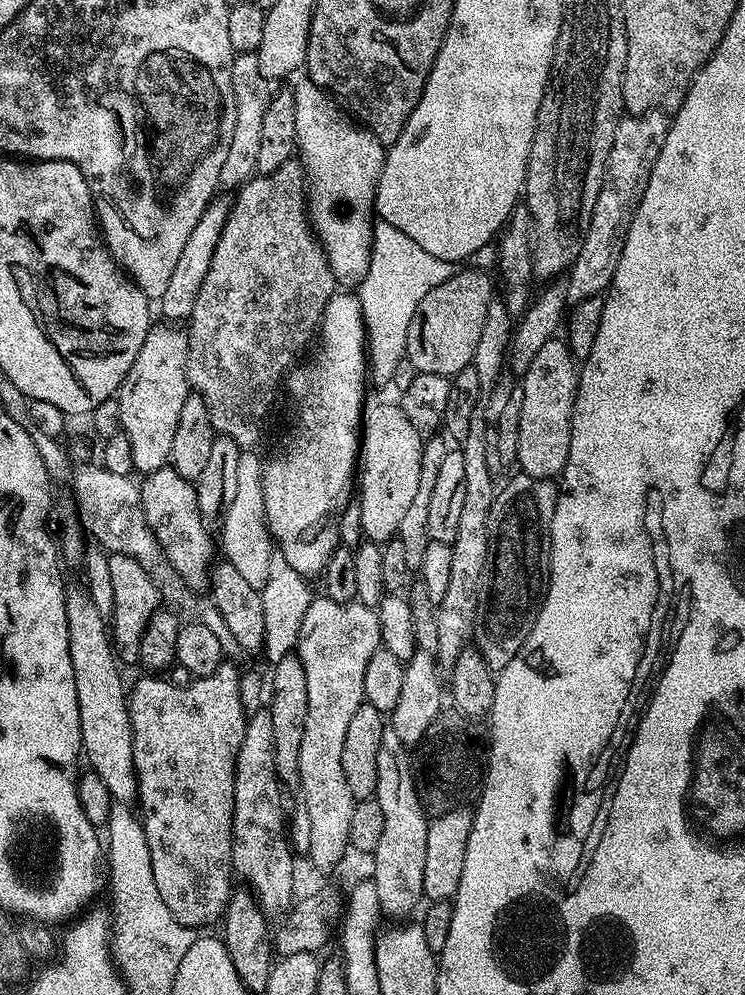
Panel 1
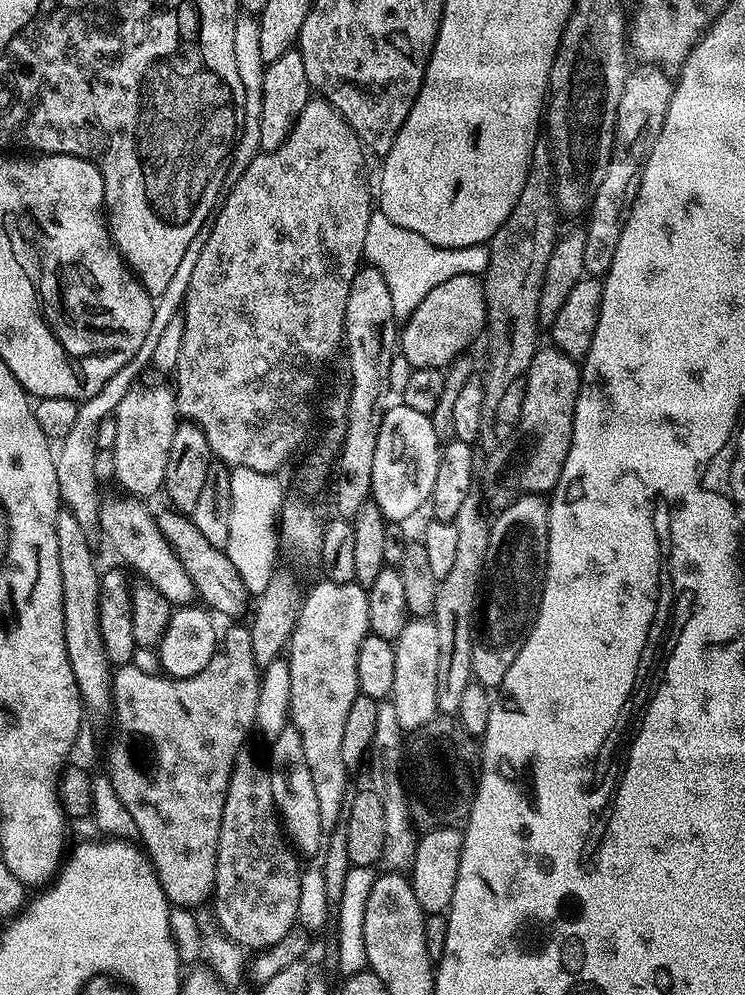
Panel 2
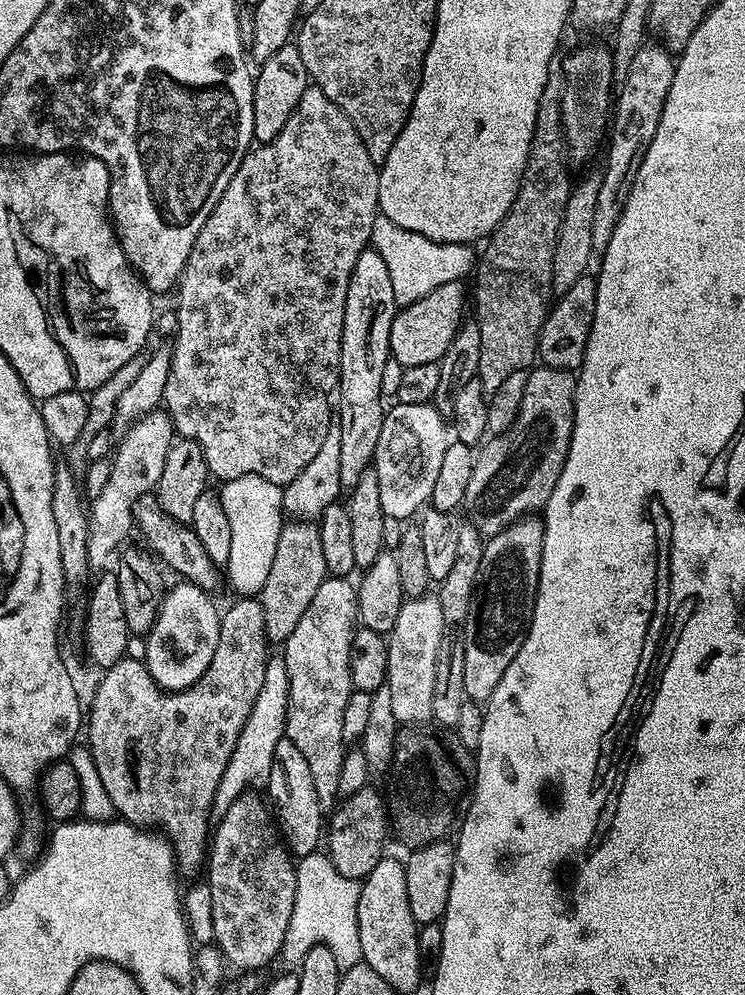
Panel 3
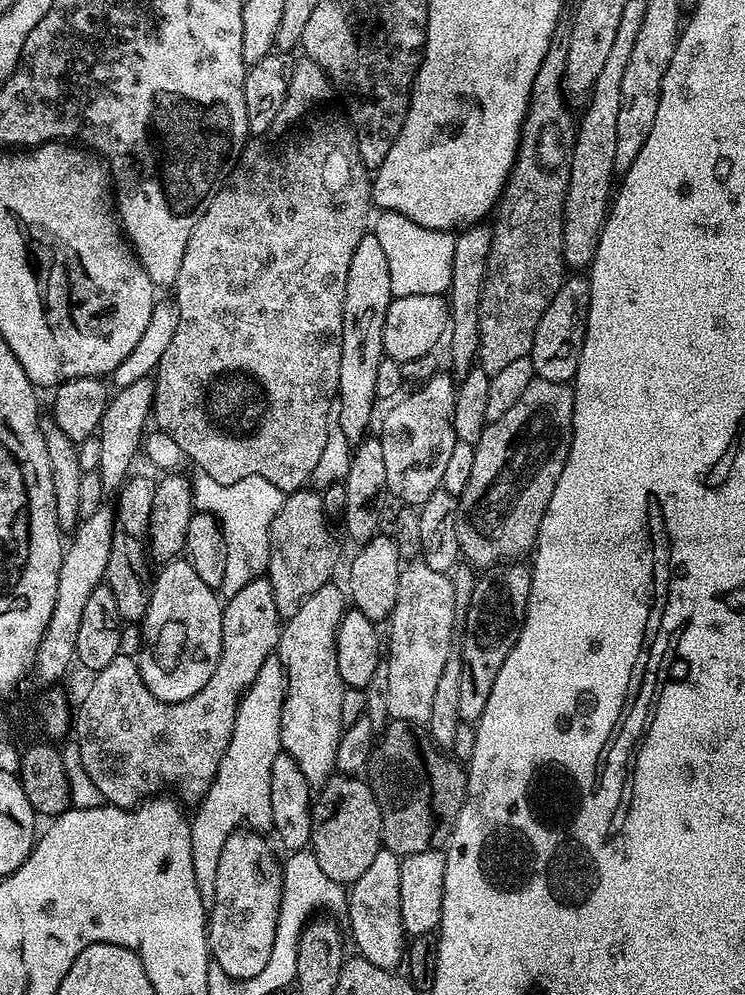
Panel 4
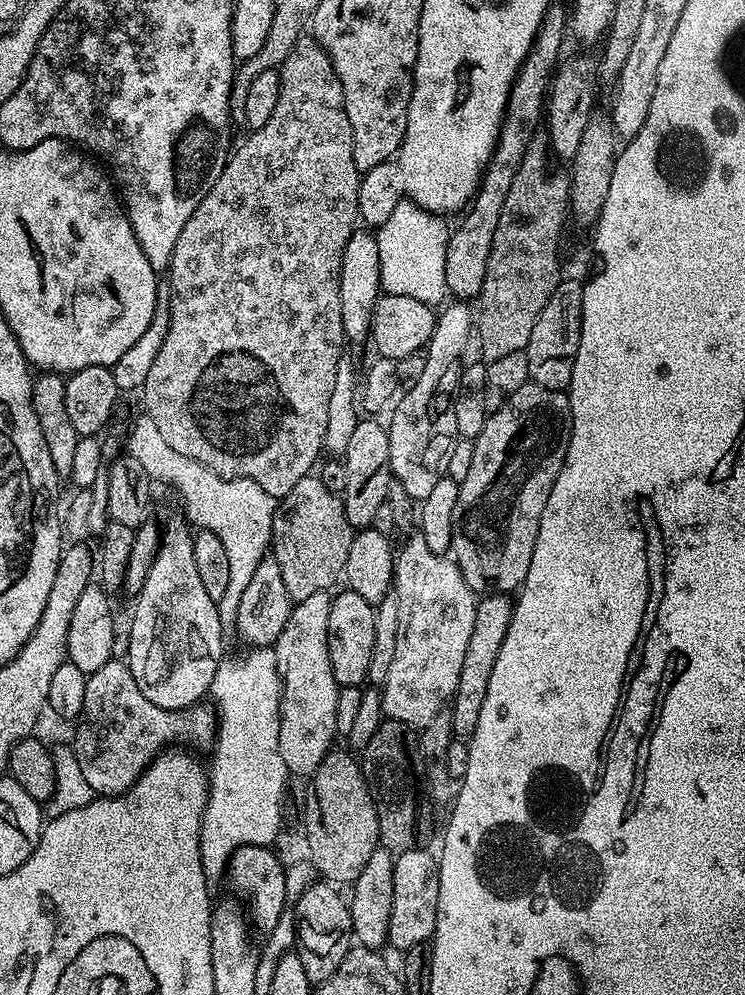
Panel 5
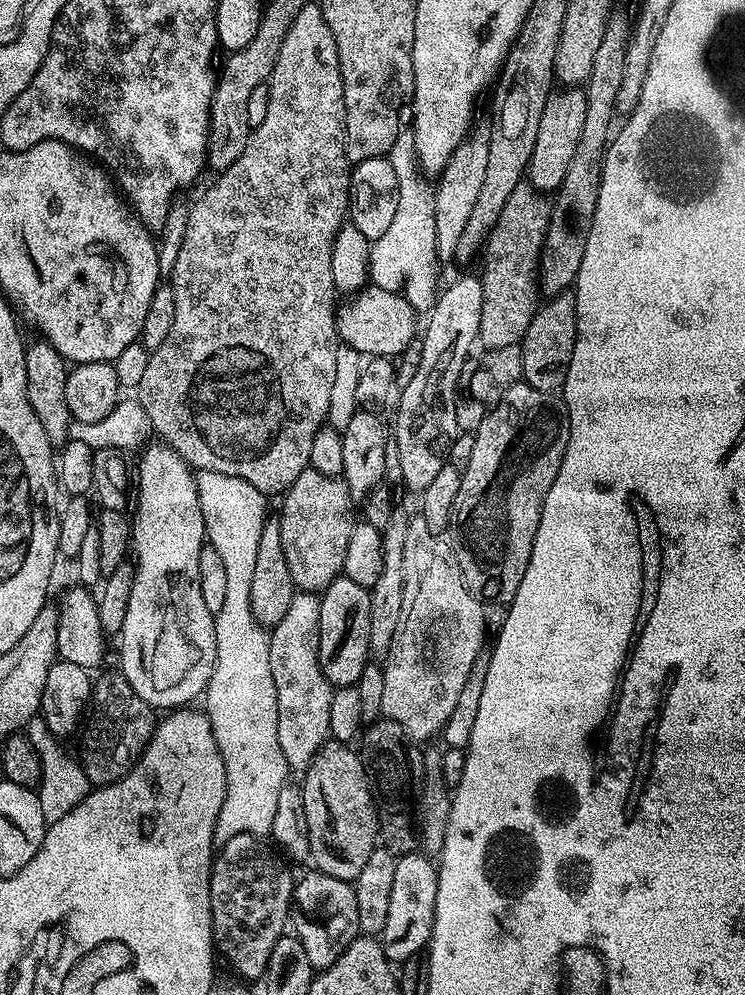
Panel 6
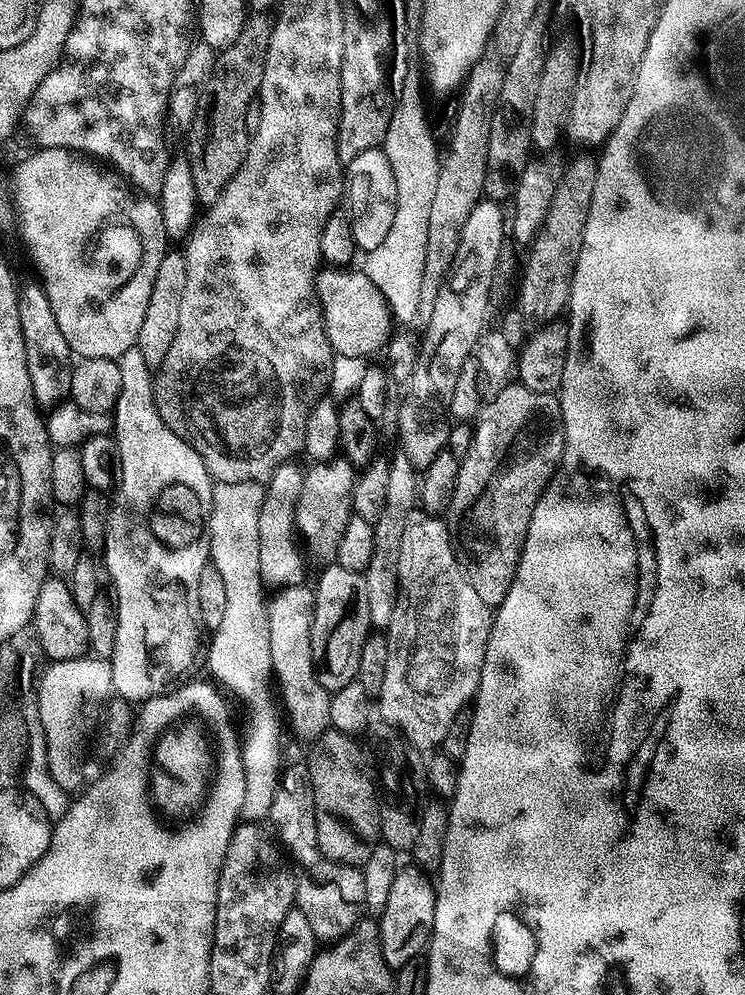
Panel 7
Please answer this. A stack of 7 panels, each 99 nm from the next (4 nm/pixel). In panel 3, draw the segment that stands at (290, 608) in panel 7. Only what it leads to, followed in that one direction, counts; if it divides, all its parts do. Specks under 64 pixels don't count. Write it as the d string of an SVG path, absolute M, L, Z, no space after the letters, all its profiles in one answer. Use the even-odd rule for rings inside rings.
M333 576L318 586L318 594L314 594L314 602L306 606L306 614L294 626L294 634L282 645L282 662L288 675L288 717L284 723L284 731L290 742L302 752L310 766L314 789L324 810L331 809L338 800L338 777L341 776L342 762L346 751L346 741L342 738L342 713L346 710L346 702L350 702L350 694L354 690L350 678L350 646L352 636L358 627L356 615L357 585L351 579Z

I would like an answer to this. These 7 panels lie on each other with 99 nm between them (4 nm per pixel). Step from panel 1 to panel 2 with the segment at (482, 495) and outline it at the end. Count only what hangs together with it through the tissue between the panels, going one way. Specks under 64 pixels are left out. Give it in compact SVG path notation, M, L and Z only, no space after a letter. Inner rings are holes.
M479 491L466 494L466 502L458 510L454 521L458 530L455 561L452 568L436 585L436 597L432 600L430 619L438 630L437 703L436 709L443 715L457 713L462 693L472 680L472 626L476 614L476 601L480 598L480 579L484 576L486 550L490 546L489 517L484 517Z

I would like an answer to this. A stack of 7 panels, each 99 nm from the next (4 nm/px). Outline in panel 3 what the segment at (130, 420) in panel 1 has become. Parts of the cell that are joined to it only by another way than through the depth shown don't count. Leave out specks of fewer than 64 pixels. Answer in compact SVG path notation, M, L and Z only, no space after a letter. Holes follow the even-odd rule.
M164 410L146 414L137 424L132 425L127 432L123 433L121 440L124 441L121 444L119 441L111 457L112 469L106 487L102 489L100 497L91 501L90 504L88 512L89 569L103 569L107 565L104 563L108 559L111 561L117 549L125 543L123 540L127 538L128 531L133 531L133 508L143 495L155 489L162 478L162 470L166 466L166 454L170 450L173 439L172 419Z

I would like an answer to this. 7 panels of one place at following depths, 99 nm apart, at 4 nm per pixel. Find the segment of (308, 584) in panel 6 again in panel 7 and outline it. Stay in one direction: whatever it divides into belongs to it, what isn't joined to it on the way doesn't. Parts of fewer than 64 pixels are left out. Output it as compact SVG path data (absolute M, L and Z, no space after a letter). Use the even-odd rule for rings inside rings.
M333 458L311 465L304 475L302 494L296 507L296 529L307 549L316 556L335 557L338 542L342 542L342 530L354 515L352 511L352 491L357 469L349 460Z

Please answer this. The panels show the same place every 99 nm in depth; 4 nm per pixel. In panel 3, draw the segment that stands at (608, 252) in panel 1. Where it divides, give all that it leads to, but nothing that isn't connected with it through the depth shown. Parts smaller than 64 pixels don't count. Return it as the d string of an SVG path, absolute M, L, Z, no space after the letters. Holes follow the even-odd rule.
M659 43L651 44L640 48L638 54L634 54L628 77L619 85L618 95L614 100L614 111L610 116L610 135L606 140L608 158L604 162L604 168L602 167L602 186L598 190L594 206L594 230L590 232L592 254L596 258L603 257L614 234L614 226L618 226L618 218L626 206L626 198L638 174L638 166L642 166L642 158L646 158L650 142L654 142L654 134L666 106L666 94L670 94L670 86L674 82L676 66L673 53Z

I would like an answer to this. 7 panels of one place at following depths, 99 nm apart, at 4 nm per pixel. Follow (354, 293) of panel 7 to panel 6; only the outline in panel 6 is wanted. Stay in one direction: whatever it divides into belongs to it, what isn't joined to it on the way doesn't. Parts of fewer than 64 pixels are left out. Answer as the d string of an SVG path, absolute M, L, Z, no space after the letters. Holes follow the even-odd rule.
M369 283L351 298L339 305L336 310L336 329L341 341L365 357L386 356L399 357L411 340L417 339L416 309L406 302L399 292L382 290L377 284Z

